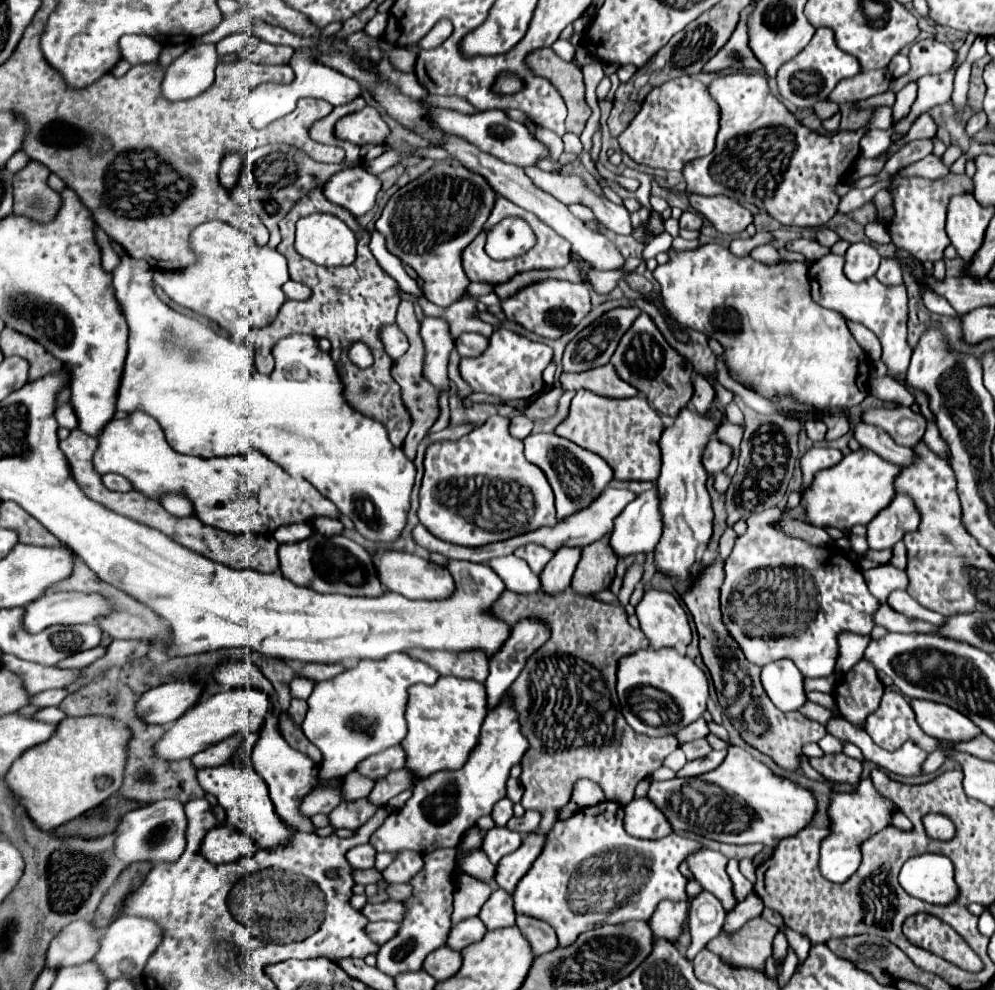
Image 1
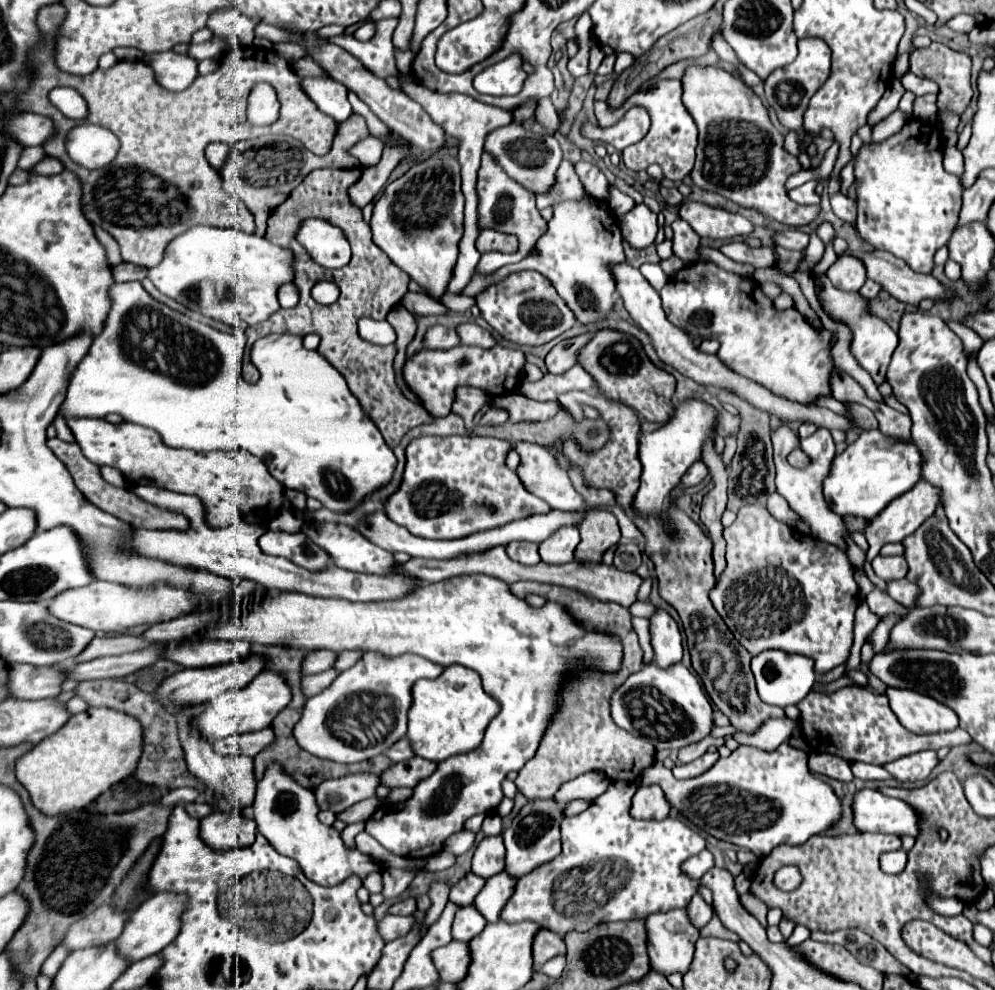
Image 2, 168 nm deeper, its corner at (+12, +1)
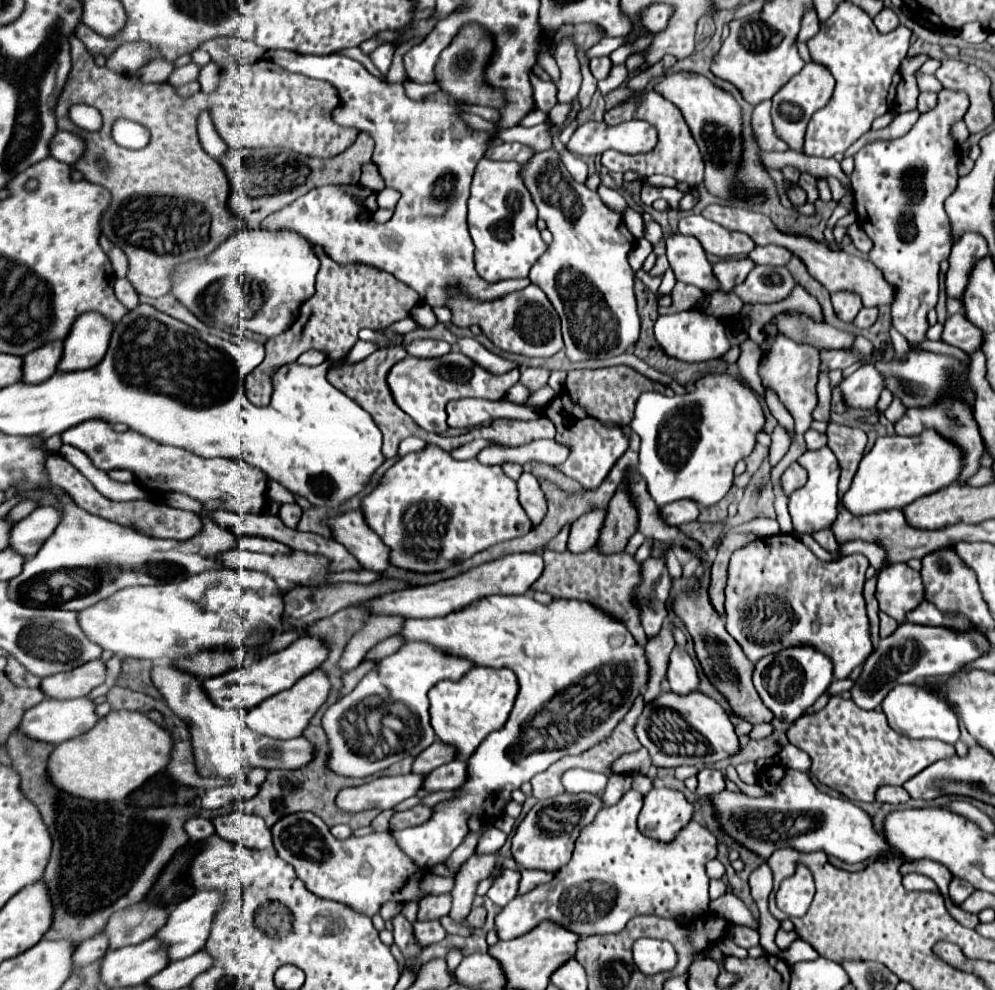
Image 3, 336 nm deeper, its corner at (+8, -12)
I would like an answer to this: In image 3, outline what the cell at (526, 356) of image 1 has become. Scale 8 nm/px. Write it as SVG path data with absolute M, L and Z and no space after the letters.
M452 350L440 358L414 358L406 356L398 360L388 376L386 384L390 388L390 394L400 410L404 410L418 426L422 426L428 432L440 434L446 426L446 412L444 406L448 400L458 398L484 398L484 400L500 400L508 388L512 388L520 378L518 370L512 370L502 376L494 376L474 364L468 356Z

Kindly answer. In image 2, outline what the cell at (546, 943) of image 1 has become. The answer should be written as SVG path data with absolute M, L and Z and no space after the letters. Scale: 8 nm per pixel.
M538 929L538 933L534 935L534 943L532 943L534 965L542 967L550 957L554 957L558 953L564 953L562 937L550 933L548 929Z

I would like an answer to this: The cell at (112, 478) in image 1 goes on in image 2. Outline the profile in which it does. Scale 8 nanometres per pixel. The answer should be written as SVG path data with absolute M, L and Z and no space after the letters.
M100 467L100 473L102 473L102 477L104 477L110 485L114 485L114 487L126 487L126 485L128 485L126 479L124 479L124 475L122 475L120 471L112 469L112 467Z

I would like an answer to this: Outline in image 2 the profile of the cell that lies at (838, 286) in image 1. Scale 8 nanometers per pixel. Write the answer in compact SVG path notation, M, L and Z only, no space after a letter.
M826 273L818 275L816 277L820 289L816 291L816 297L824 309L824 313L828 313L832 319L836 321L842 321L844 325L848 325L854 333L854 339L852 339L852 353L856 355L858 363L872 375L872 379L876 381L876 385L884 383L886 381L886 369L890 365L890 359L892 359L892 353L894 349L898 347L898 333L880 317L874 317L868 307L870 307L870 299L862 297L858 291L842 291L842 289L836 289L834 285L830 285Z

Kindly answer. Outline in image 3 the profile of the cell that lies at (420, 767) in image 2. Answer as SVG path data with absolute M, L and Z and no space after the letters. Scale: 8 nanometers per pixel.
M454 760L446 766L440 766L432 770L426 778L426 790L438 792L438 790L456 790L468 780L468 762L466 760Z

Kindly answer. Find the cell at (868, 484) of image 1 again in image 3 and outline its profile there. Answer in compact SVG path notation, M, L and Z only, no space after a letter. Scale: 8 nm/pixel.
M924 430L918 436L882 436L874 448L862 458L854 486L844 494L842 504L852 514L876 514L878 510L904 508L920 496L950 486L960 478L964 468L964 452L958 444L946 440L936 430Z

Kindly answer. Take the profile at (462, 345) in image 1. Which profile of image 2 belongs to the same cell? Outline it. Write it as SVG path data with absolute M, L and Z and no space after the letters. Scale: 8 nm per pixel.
M436 325L436 327L430 327L426 333L426 347L428 349L450 349L456 345L460 345L460 337L454 329Z

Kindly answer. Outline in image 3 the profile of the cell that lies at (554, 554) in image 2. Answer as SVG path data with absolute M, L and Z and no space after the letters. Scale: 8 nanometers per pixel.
M602 508L582 514L582 518L578 518L572 524L570 538L568 538L570 550L590 550L590 546L596 546L604 518L606 518L606 510Z

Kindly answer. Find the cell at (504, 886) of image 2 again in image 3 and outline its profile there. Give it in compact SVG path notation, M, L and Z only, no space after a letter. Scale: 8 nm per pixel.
M522 870L522 880L520 880L520 890L518 890L518 894L526 894L526 892L530 892L532 888L550 882L552 878L554 878L552 872L544 872L544 870Z

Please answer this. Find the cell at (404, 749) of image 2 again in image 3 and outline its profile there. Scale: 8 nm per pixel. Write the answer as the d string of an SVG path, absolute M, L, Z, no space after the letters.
M434 742L434 746L426 748L422 754L418 754L418 758L414 760L414 766L412 766L412 772L416 774L430 774L434 768L442 766L442 764L448 764L456 758L456 748L450 746L450 744L444 744L444 742Z

